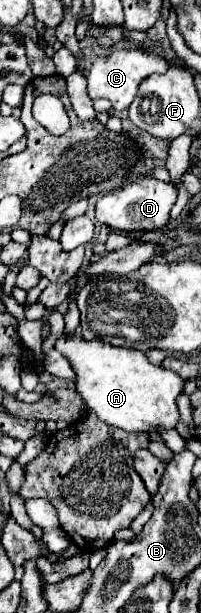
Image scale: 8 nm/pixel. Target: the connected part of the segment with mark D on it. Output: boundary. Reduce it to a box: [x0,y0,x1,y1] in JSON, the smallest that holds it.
[96,177,178,231]

